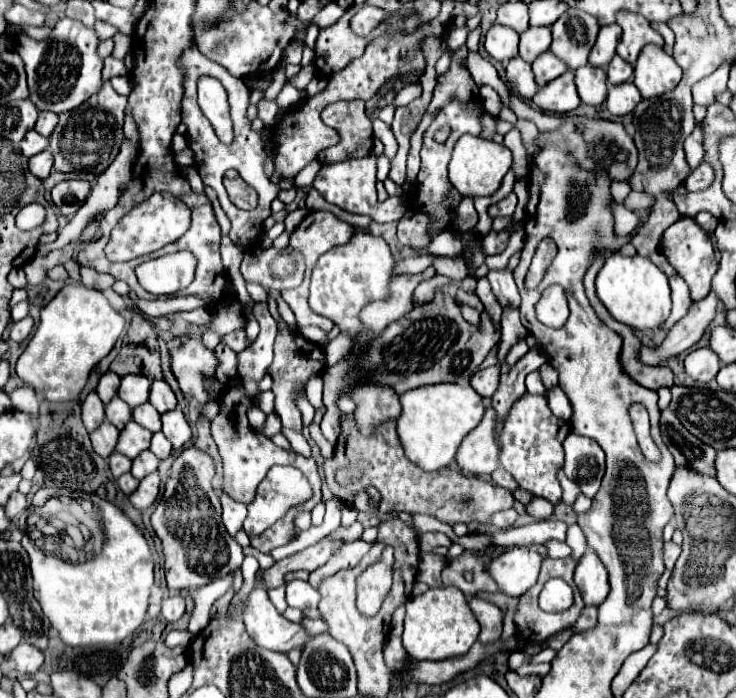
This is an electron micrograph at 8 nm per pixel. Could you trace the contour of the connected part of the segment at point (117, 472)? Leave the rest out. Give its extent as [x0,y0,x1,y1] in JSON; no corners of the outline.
[109,451,131,479]

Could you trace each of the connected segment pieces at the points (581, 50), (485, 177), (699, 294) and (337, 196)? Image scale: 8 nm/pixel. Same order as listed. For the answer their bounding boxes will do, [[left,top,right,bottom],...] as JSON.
[[551,9,599,69],[449,135,511,197],[659,217,717,301],[313,155,407,223]]

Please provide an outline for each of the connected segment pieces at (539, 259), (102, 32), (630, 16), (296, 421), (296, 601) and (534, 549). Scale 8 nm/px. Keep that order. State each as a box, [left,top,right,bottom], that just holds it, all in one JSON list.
[[525,239,557,289],[95,20,118,40],[617,11,663,63],[269,323,325,431],[287,579,319,609],[489,545,547,597]]

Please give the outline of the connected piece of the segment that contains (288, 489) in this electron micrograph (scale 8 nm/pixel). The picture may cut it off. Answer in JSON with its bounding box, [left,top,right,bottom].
[243,465,313,535]

